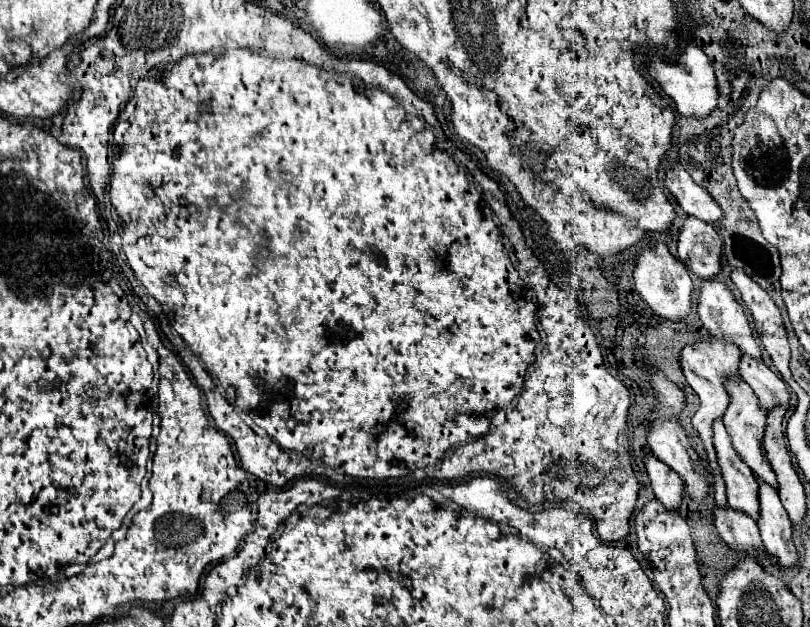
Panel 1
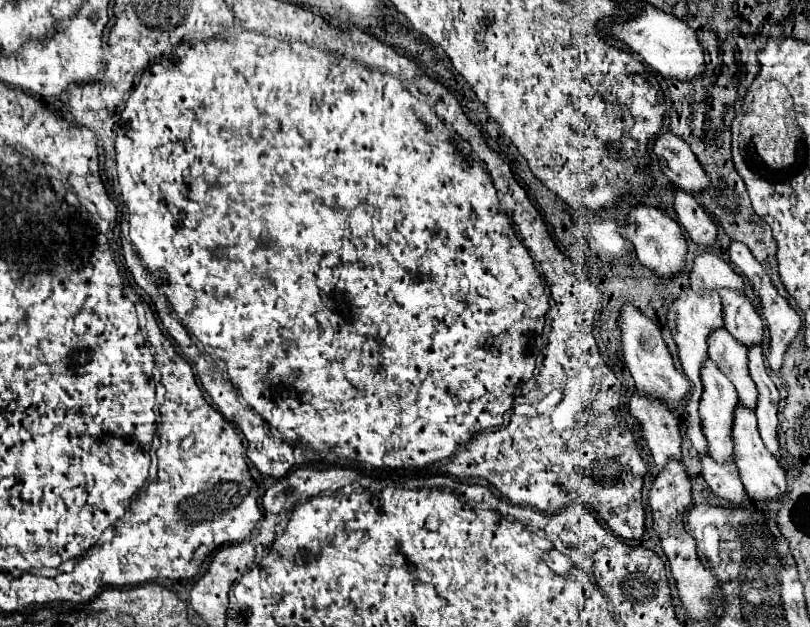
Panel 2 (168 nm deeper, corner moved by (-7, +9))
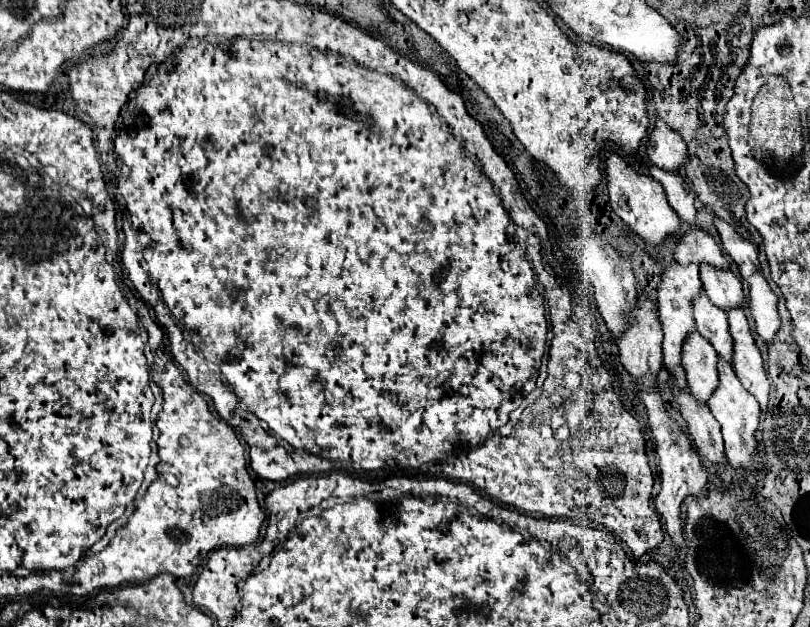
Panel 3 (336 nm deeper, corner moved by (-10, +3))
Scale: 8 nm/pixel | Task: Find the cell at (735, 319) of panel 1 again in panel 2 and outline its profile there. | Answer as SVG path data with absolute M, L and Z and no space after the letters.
M704 251L696 255L688 277L694 291L716 287L730 287L742 291L742 277L732 269L732 265L724 257L716 255L714 251Z

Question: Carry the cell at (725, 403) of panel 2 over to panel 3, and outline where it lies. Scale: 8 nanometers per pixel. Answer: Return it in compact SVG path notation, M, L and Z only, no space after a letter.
M693 333L693 337L685 341L685 373L689 391L701 405L709 403L719 385L717 359L717 351L699 333Z

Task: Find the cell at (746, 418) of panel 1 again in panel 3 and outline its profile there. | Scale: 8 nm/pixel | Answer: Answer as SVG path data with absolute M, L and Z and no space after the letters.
M705 295L701 297L701 301L697 301L695 317L697 317L697 331L715 347L715 351L729 365L733 365L733 337L729 333L727 315L721 313L721 309L717 309Z

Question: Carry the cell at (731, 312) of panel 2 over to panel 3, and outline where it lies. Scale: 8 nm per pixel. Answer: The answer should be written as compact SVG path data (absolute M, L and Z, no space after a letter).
M701 269L701 281L705 281L705 293L711 299L711 303L723 309L725 313L733 309L743 309L743 285L733 275L733 271L721 273L719 269Z

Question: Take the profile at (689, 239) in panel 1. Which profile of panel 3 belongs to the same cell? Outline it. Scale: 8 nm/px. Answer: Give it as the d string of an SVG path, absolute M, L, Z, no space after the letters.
M651 167L651 177L655 181L659 181L667 193L667 201L673 207L673 211L679 215L679 219L687 225L697 225L695 221L695 193L691 189L691 185L687 183L687 179L679 173L665 173L663 169Z

